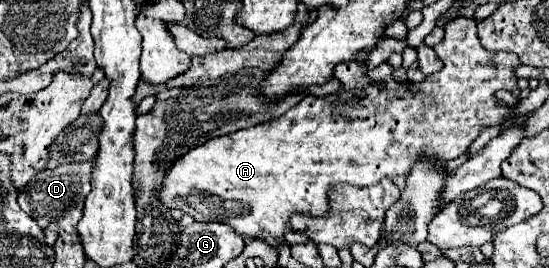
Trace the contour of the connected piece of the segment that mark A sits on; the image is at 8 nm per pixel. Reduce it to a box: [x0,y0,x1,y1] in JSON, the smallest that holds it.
[159,17,521,251]

